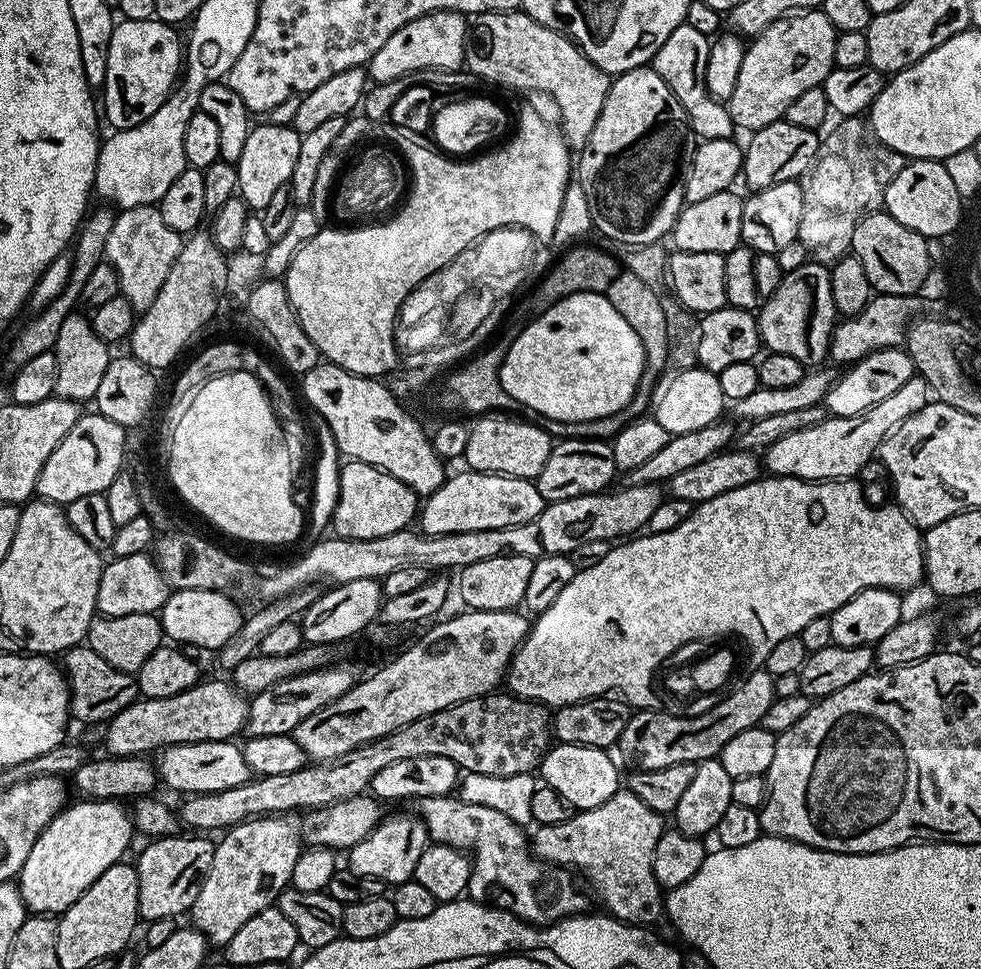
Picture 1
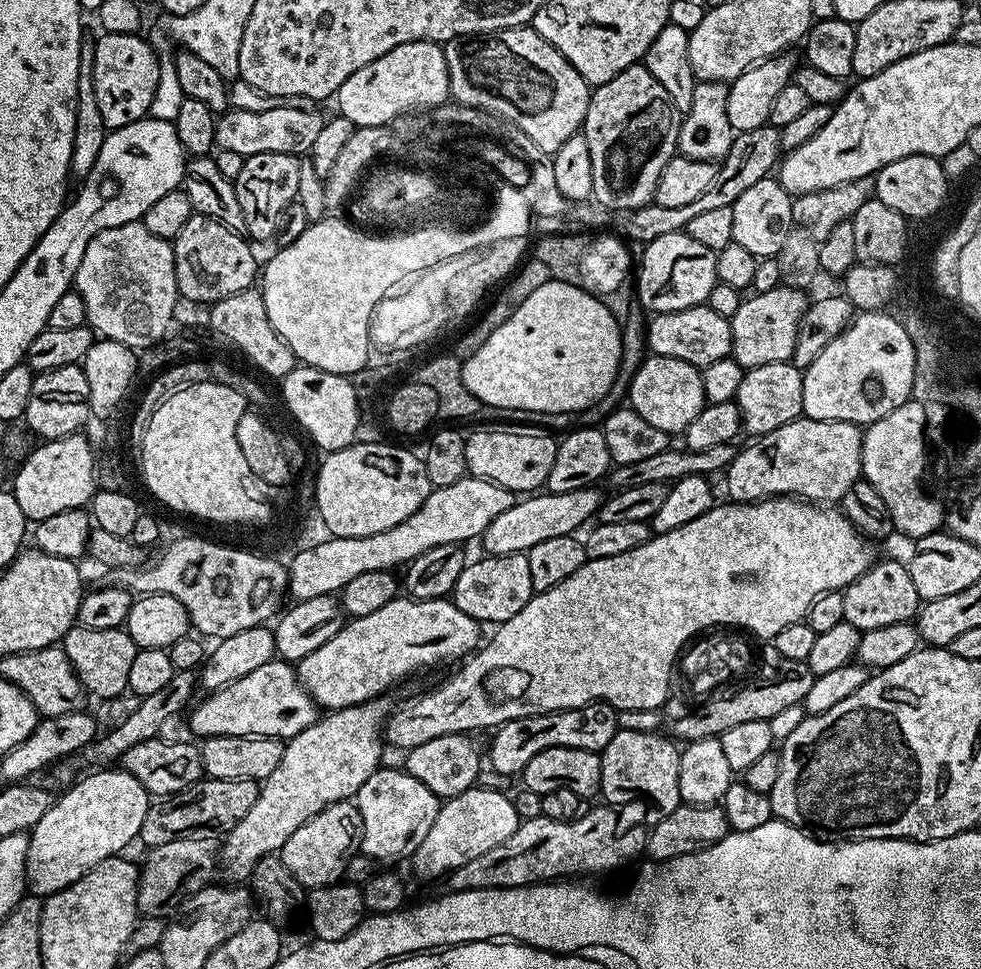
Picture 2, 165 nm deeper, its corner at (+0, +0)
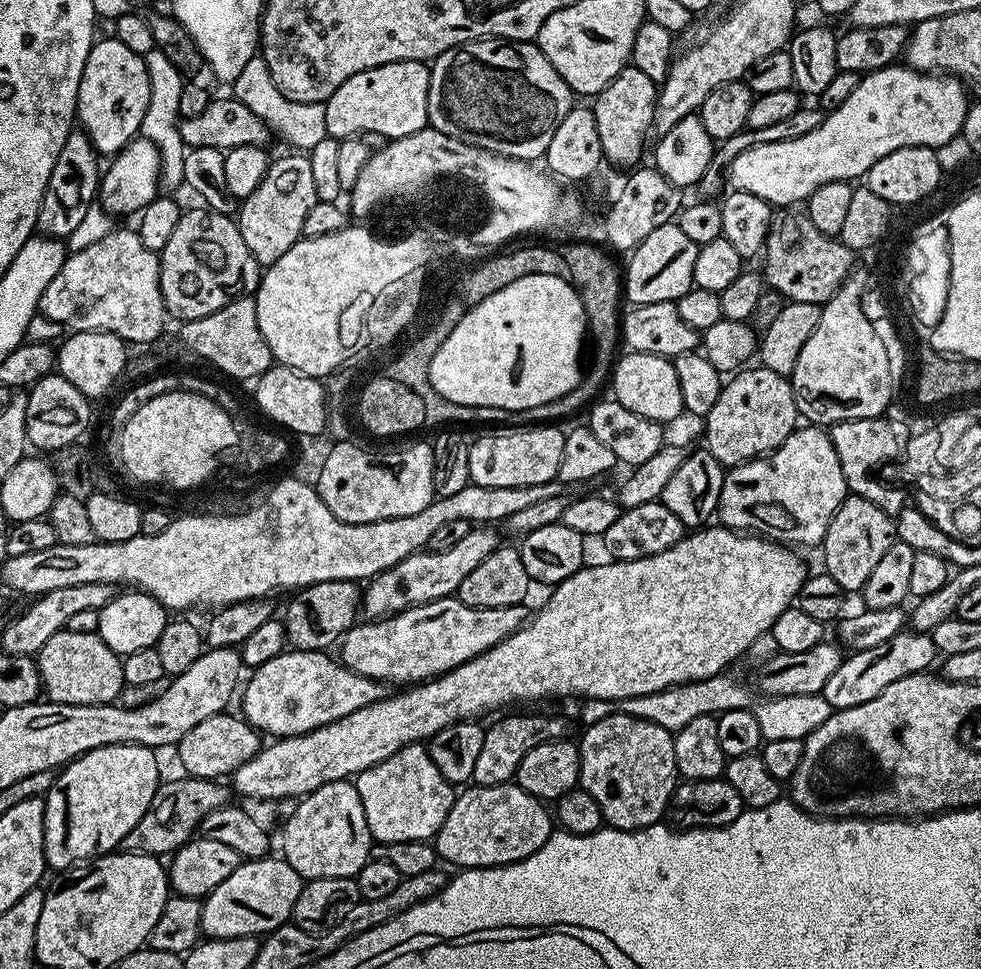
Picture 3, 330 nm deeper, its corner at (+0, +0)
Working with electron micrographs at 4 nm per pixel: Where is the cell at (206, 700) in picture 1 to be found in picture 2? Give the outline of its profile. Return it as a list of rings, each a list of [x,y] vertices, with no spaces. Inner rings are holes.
[[[281,658],[266,662],[266,666],[258,666],[258,670],[246,674],[246,678],[238,678],[225,688],[209,691],[207,695],[200,705],[197,703],[191,709],[192,732],[197,738],[269,736],[287,742],[318,719],[318,706],[300,685],[295,667]]]

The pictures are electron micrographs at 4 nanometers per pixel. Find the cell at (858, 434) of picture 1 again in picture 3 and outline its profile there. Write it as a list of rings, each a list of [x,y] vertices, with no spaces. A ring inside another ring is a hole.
[[[820,426],[804,427],[808,428],[797,427],[780,446],[767,455],[747,460],[725,471],[722,494],[716,507],[716,516],[723,527],[741,534],[755,534],[777,542],[787,542],[792,546],[823,545],[824,535],[838,506],[842,506],[842,502],[850,493],[831,435]]]

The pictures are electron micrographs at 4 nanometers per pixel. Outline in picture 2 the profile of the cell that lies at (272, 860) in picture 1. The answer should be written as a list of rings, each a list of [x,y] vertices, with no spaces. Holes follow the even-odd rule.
[[[377,698],[367,700],[364,704],[329,711],[310,726],[306,726],[302,734],[285,743],[282,762],[278,762],[278,770],[274,770],[274,774],[270,774],[270,778],[266,778],[260,784],[258,802],[250,806],[246,818],[242,818],[242,822],[238,822],[238,826],[234,826],[234,830],[228,833],[223,841],[222,864],[223,867],[224,864],[228,867],[229,874],[236,879],[233,881],[244,882],[247,876],[249,879],[255,873],[259,861],[264,856],[279,853],[286,838],[290,838],[290,834],[294,834],[298,826],[310,822],[314,814],[326,810],[326,806],[331,804],[352,800],[362,782],[366,782],[366,778],[370,778],[370,774],[374,774],[376,769],[381,767],[380,755],[383,754],[384,748],[386,749],[384,726],[390,715],[390,707],[388,708],[386,701],[387,699]]]

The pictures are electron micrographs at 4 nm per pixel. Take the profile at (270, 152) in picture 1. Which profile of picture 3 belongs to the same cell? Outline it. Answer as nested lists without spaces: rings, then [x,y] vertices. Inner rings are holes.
[[[292,154],[281,160],[273,159],[269,163],[262,182],[254,190],[254,194],[243,197],[238,208],[238,223],[242,242],[250,250],[257,264],[267,266],[278,262],[290,246],[294,246],[304,236],[306,214],[316,205],[314,177],[310,171],[307,155]]]

